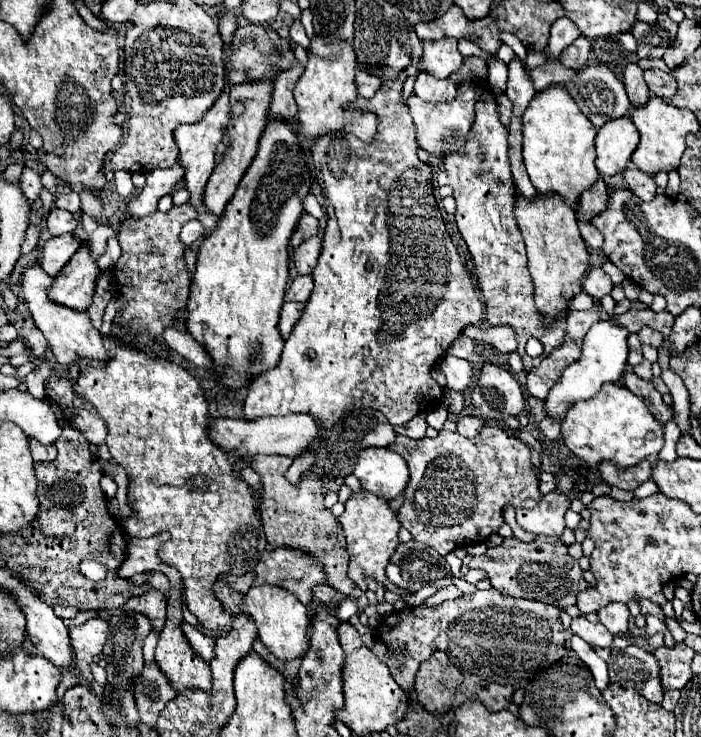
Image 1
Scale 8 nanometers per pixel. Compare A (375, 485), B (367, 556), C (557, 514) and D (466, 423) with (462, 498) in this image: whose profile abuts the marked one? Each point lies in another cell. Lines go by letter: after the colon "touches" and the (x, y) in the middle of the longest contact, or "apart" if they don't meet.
A: touches (405, 463)
B: touches (399, 519)
C: touches (530, 507)
D: touches (469, 437)

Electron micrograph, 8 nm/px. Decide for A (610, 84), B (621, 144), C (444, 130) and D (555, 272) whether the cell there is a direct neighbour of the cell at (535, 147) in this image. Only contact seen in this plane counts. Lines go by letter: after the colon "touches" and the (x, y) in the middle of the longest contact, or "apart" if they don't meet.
A: touches (579, 107)
B: touches (595, 154)
C: apart
D: touches (559, 195)

